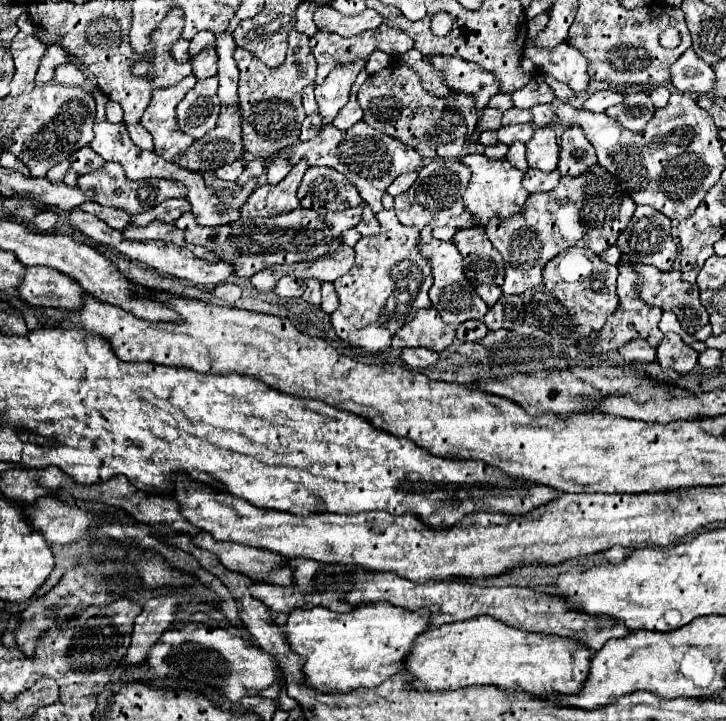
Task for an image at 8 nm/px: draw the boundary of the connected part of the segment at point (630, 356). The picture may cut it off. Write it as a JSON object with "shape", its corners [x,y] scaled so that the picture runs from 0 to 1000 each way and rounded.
{"shape":[[[869,472],[853,483],[853,491],[861,497],[861,502],[899,502],[902,499],[902,483],[897,483],[888,472]]]}

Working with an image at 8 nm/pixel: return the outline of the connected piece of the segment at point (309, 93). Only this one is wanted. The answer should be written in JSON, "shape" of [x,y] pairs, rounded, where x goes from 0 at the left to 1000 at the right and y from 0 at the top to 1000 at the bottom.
{"shape":[[[423,119],[423,125],[417,125],[417,150],[423,158],[437,155],[437,141],[431,133],[431,119]]]}

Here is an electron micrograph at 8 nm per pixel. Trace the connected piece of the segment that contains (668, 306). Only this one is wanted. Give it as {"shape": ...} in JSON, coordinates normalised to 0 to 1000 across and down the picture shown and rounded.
{"shape":[[[855,358],[858,366],[869,369],[877,380],[880,380],[880,391],[877,391],[877,405],[880,413],[891,422],[891,424],[905,424],[910,430],[921,430],[933,438],[935,449],[941,458],[946,458],[949,463],[957,463],[960,458],[966,458],[974,447],[977,447],[977,436],[968,427],[966,416],[963,416],[963,405],[960,397],[946,394],[938,388],[938,377],[924,374],[924,377],[910,377],[902,369],[891,369],[891,366],[880,366],[880,363],[866,363],[861,358]]]}

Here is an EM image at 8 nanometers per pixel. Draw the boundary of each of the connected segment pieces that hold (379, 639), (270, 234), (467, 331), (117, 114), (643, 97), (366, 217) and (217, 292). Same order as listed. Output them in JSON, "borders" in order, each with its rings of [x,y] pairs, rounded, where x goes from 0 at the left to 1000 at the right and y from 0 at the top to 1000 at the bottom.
{"borders":[[[[519,835],[492,840],[475,852],[439,840],[406,846],[398,852],[393,877],[401,902],[420,913],[420,949],[442,960],[483,960],[497,951],[517,954],[541,935],[555,932],[572,885],[591,874],[591,865],[591,843],[561,849],[533,835]]],[[[406,288],[401,297],[384,297],[371,302],[329,302],[324,311],[310,313],[274,313],[263,294],[255,294],[244,308],[244,316],[255,322],[255,333],[296,350],[304,361],[329,369],[329,383],[348,383],[379,366],[406,366],[437,361],[453,350],[453,338],[461,333],[456,313],[434,291]]],[[[643,444],[643,447],[638,447],[638,449],[629,452],[629,469],[635,474],[657,474],[671,460],[674,460],[674,455],[663,444]]],[[[150,139],[146,144],[146,164],[153,171],[165,171],[169,168],[169,153],[164,144]]],[[[866,130],[861,133],[861,139],[850,147],[842,147],[833,153],[836,161],[842,161],[844,166],[850,166],[855,175],[861,175],[864,180],[886,180],[891,175],[891,169],[899,164],[902,147],[894,136],[894,130]]],[[[500,283],[503,291],[500,291],[500,305],[494,308],[492,319],[500,325],[500,327],[519,327],[522,325],[522,308],[517,302],[517,297],[511,294],[511,288],[506,283]]],[[[302,394],[302,397],[296,397],[293,402],[291,402],[291,408],[296,411],[296,413],[302,413],[302,416],[307,416],[310,422],[321,422],[321,419],[326,419],[329,413],[332,413],[332,399],[326,397],[326,394]]]]}

